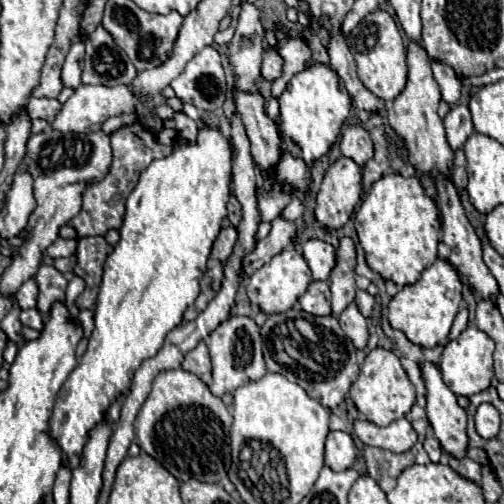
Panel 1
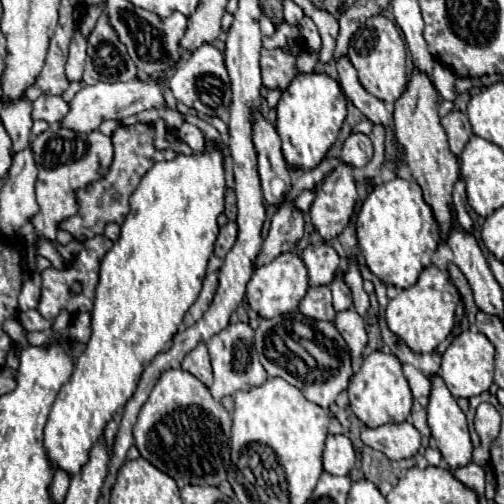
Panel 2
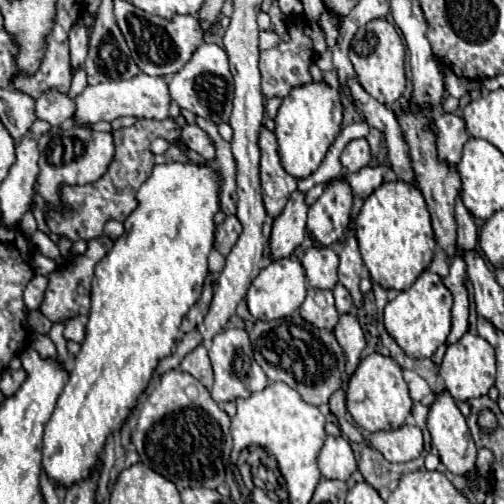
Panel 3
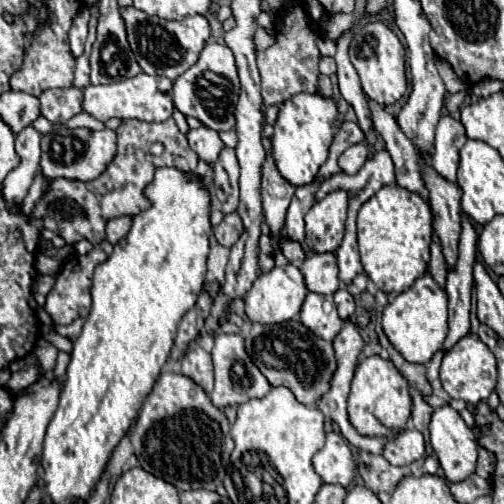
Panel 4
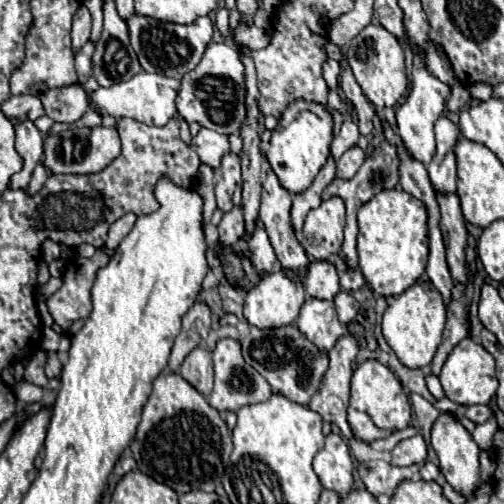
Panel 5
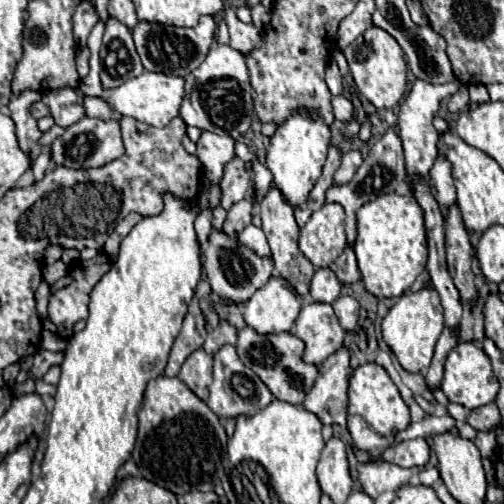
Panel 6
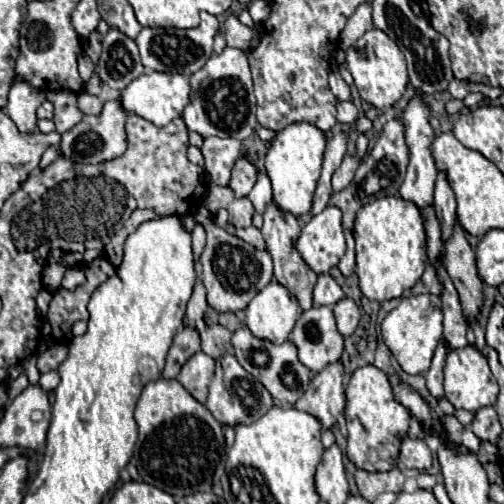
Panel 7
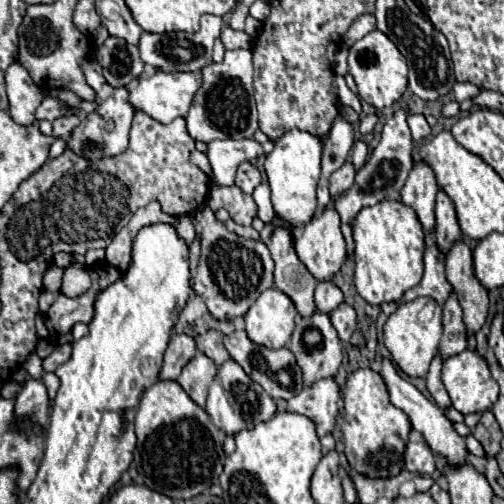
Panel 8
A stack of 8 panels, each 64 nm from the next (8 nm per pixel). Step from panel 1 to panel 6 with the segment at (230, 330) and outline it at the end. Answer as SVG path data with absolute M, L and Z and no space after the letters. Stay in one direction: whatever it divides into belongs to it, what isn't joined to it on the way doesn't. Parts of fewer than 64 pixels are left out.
M224 344L214 354L214 382L210 386L210 398L208 406L216 412L220 418L236 418L240 414L258 412L264 408L264 404L272 402L272 392L266 388L266 384L248 368L242 364L242 360L236 354L236 346Z

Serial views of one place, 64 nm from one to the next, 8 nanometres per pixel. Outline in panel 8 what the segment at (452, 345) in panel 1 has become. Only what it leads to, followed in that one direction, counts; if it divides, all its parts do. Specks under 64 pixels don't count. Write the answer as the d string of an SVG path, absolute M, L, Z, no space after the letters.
M464 350L460 354L454 354L450 358L444 360L442 366L442 382L448 390L448 396L452 400L452 406L462 412L462 414L470 414L470 412L484 412L488 408L494 406L494 402L498 400L498 384L492 378L486 360L474 352L474 350Z

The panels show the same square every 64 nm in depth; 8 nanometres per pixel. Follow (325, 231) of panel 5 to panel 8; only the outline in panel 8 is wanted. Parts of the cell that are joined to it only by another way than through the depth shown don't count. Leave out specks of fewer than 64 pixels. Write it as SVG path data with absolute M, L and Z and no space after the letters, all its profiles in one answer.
M326 208L320 216L314 216L302 230L302 236L294 242L298 258L310 270L316 280L330 280L346 260L346 242L340 232L340 216L334 208Z

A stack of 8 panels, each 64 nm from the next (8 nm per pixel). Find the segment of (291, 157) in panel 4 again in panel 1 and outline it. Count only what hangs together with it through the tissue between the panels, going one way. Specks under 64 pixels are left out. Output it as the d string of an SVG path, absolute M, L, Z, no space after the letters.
M310 64L306 70L294 74L278 100L280 100L278 124L282 128L284 150L288 150L296 158L306 160L308 164L322 158L330 150L352 106L352 98L344 88L344 82L326 64Z

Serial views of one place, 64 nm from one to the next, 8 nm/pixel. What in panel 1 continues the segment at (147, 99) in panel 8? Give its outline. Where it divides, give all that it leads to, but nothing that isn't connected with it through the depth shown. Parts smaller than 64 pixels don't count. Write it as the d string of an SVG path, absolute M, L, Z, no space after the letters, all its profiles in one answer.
M82 84L80 88L74 90L74 94L62 104L60 112L56 114L52 128L58 132L94 132L100 130L102 124L118 114L124 112L132 112L132 110L140 110L144 108L142 102L136 100L134 92L130 86L116 86L116 88L104 88L104 86L86 86Z

